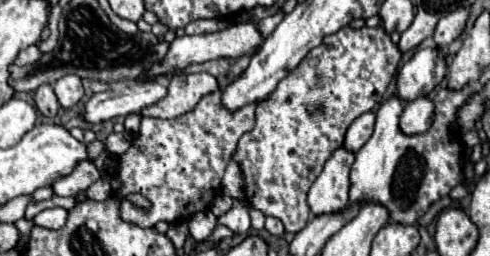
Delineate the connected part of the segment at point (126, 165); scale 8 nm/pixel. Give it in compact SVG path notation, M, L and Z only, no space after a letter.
M216 91L206 95L194 111L176 119L142 117L138 137L132 141L130 149L118 157L118 173L124 187L116 191L116 195L126 197L130 193L142 193L150 201L150 207L144 209L122 201L120 217L140 227L152 227L162 219L168 223L186 221L186 217L198 211L210 209L214 195L220 193L222 175L238 139L254 127L254 107L256 103L230 113L220 105L220 91Z

